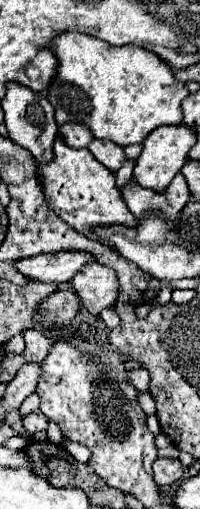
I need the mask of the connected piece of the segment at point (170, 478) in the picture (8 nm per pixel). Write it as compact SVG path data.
M158 457L154 461L154 481L158 485L172 485L176 481L180 481L184 475L182 463L178 459L164 459Z

